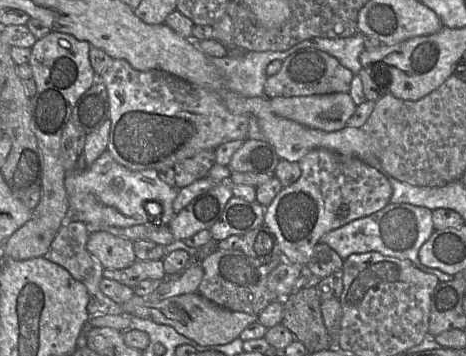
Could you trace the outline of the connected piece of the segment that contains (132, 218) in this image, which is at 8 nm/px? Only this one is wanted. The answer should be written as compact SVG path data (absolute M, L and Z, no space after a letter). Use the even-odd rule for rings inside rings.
M107 149L91 166L81 172L67 173L64 181L70 219L77 219L89 227L164 224L173 219L173 203L179 189L162 181L156 170L133 171L118 163ZM147 201L159 202L162 210L152 217L145 208Z

